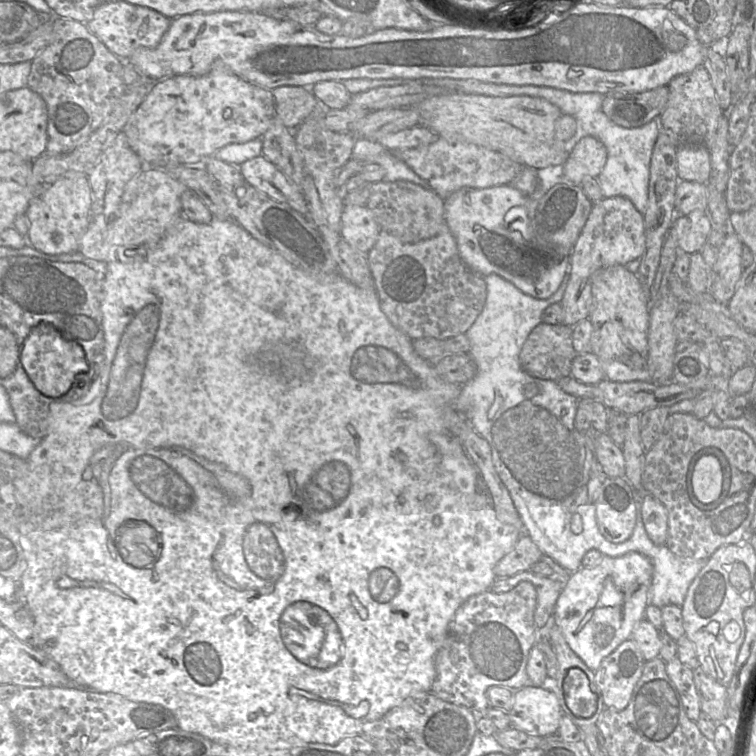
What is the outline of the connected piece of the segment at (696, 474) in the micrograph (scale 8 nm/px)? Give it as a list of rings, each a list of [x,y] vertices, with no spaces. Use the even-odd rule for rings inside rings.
[[[706,454],[695,463],[692,471],[687,471],[686,487],[689,498],[703,505],[715,502],[722,494],[723,473],[716,456]]]

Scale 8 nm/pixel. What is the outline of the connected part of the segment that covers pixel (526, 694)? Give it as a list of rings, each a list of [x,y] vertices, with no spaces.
[[[535,686],[517,690],[508,713],[513,727],[536,736],[556,735],[562,716],[556,695]]]

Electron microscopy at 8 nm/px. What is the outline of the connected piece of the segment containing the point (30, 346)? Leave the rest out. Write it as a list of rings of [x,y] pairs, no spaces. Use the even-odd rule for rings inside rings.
[[[41,323],[32,328],[21,349],[20,360],[34,386],[42,394],[57,398],[66,394],[72,386],[76,387],[88,370],[88,364],[82,347],[73,341],[67,341],[50,324]]]

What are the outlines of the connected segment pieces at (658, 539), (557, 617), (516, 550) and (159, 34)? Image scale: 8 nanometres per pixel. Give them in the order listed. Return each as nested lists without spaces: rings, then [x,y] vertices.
[[[650,494],[641,497],[641,518],[645,531],[655,545],[665,545],[668,515],[665,507]]]
[[[637,552],[620,557],[603,556],[593,567],[570,574],[554,608],[553,620],[569,647],[592,670],[621,643],[631,639],[636,625],[645,618],[652,583],[651,561]]]
[[[522,534],[514,547],[494,566],[496,579],[511,577],[529,571],[539,562],[543,553],[527,534]]]
[[[110,1],[99,5],[86,25],[111,53],[127,61],[139,48],[155,48],[163,39],[170,23],[171,19],[150,8],[125,1]]]

